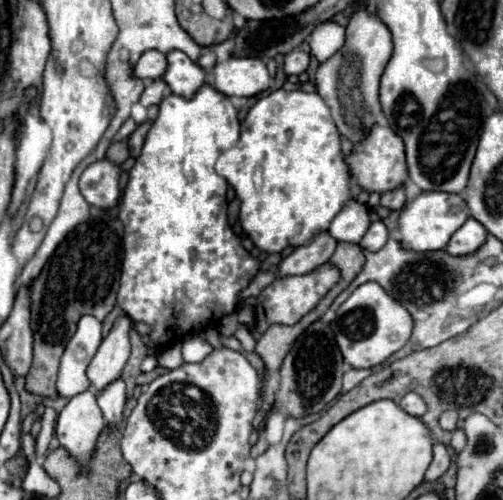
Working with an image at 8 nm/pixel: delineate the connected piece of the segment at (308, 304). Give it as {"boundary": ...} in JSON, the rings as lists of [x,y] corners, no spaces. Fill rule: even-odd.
{"boundary":[[[322,264],[320,268],[316,268],[314,272],[310,272],[306,276],[290,276],[290,278],[274,280],[270,286],[266,286],[260,292],[260,302],[264,304],[264,310],[266,310],[266,316],[268,316],[268,324],[296,324],[306,312],[310,312],[320,302],[320,298],[338,280],[340,280],[340,274],[330,264]]]}

